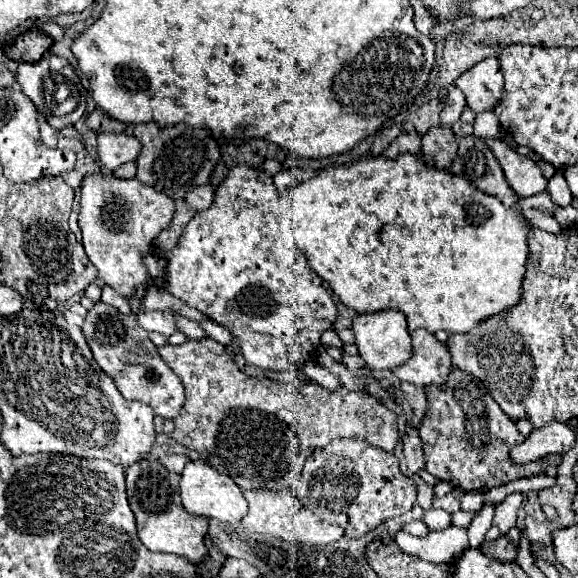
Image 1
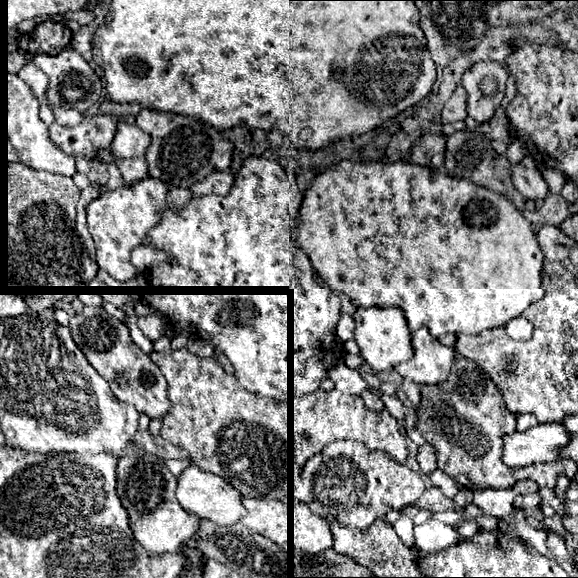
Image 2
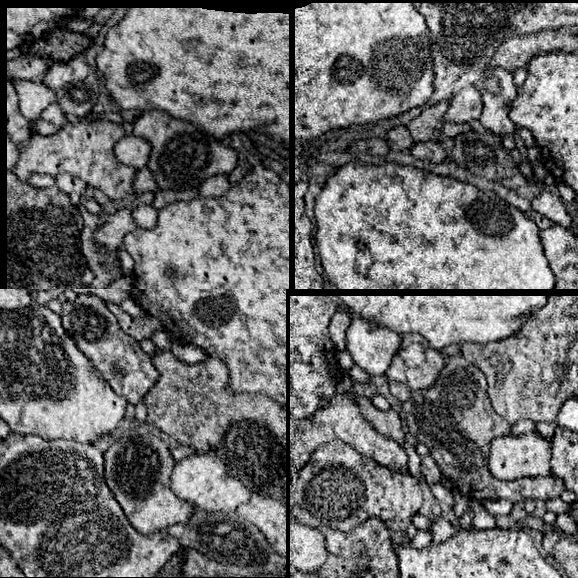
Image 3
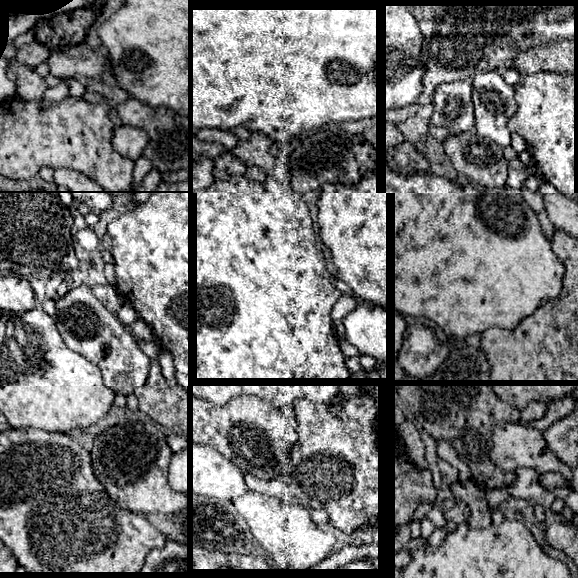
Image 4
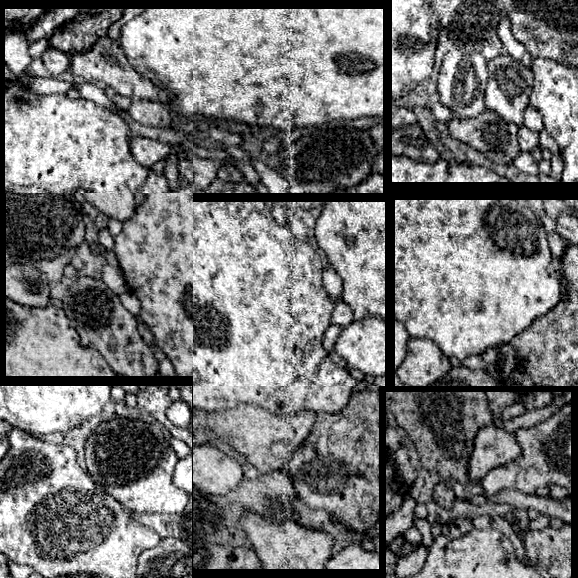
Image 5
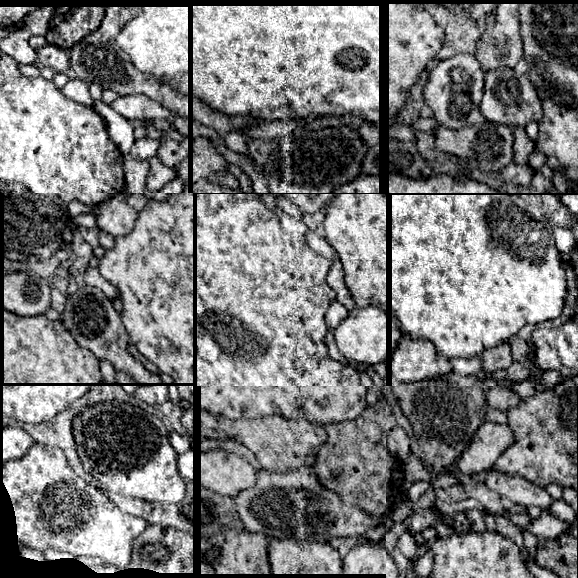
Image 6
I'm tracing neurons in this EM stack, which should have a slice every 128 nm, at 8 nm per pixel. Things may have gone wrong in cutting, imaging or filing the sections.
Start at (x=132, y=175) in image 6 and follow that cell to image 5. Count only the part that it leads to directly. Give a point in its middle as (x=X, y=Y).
(x=156, y=186)

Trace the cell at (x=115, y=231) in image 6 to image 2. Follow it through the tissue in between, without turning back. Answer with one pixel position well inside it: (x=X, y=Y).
(x=30, y=138)

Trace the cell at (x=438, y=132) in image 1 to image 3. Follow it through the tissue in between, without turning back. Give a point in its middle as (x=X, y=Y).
(x=428, y=151)

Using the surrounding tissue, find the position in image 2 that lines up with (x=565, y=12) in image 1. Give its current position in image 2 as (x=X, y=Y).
(x=564, y=12)

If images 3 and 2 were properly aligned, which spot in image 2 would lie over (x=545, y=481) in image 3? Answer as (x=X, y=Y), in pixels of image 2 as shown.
(x=548, y=473)

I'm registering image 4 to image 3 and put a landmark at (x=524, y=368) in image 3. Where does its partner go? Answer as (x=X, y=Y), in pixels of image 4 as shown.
(x=532, y=355)

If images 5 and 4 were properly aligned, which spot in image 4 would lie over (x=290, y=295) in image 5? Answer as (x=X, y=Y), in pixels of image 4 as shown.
(x=294, y=278)

